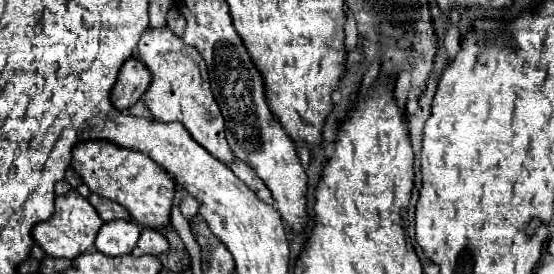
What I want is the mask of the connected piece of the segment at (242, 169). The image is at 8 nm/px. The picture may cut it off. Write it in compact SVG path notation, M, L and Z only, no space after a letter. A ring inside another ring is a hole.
M235 160L235 162L231 164L231 170L235 172L235 176L239 176L239 178L257 194L259 200L263 200L263 202L267 202L267 204L273 204L273 196L271 196L269 188L263 184L263 180L261 180L247 164Z

